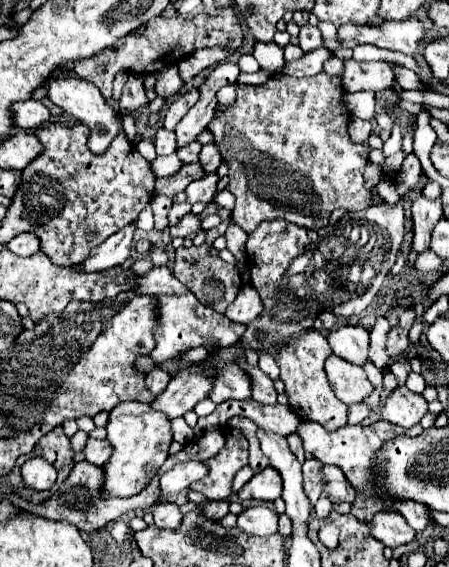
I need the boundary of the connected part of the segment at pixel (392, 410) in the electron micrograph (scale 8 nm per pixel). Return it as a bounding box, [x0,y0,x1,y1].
[381,388,427,428]

